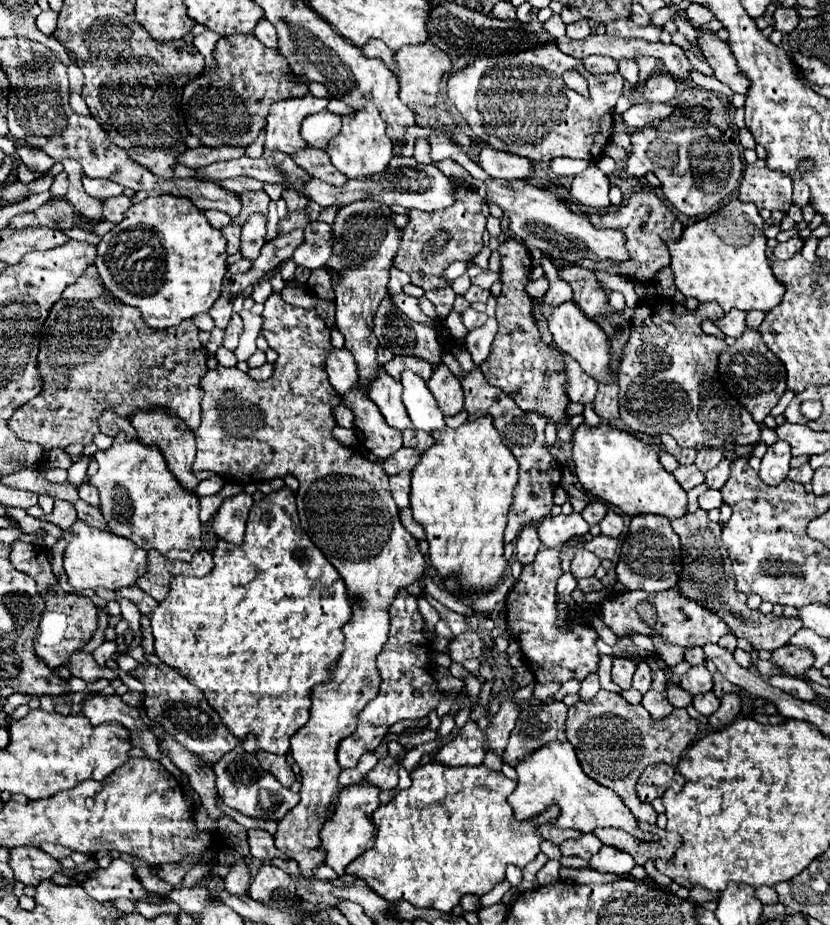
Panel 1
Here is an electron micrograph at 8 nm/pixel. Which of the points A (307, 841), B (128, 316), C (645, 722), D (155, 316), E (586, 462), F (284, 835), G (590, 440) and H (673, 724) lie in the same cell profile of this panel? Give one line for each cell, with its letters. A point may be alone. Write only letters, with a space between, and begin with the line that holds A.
A F
B
C H
D
E G

